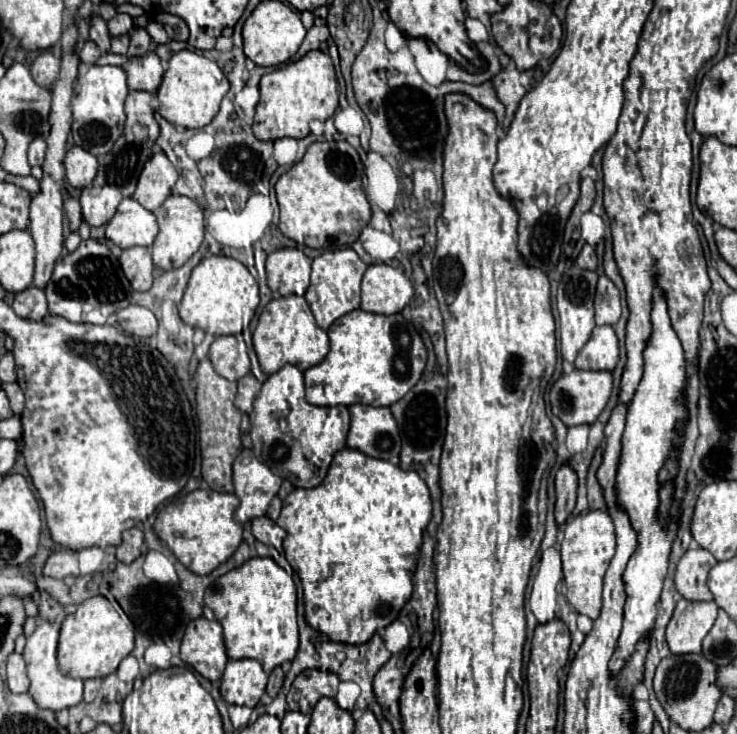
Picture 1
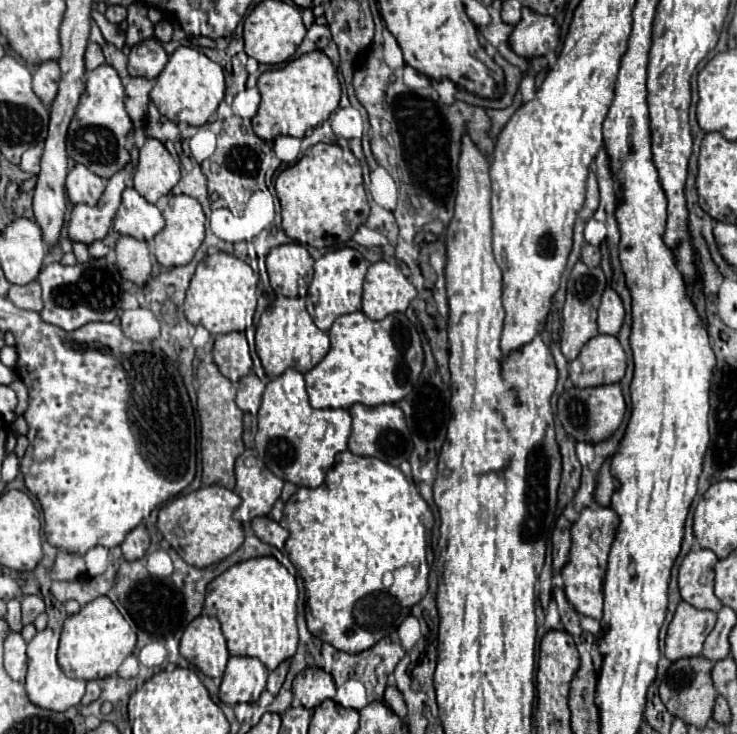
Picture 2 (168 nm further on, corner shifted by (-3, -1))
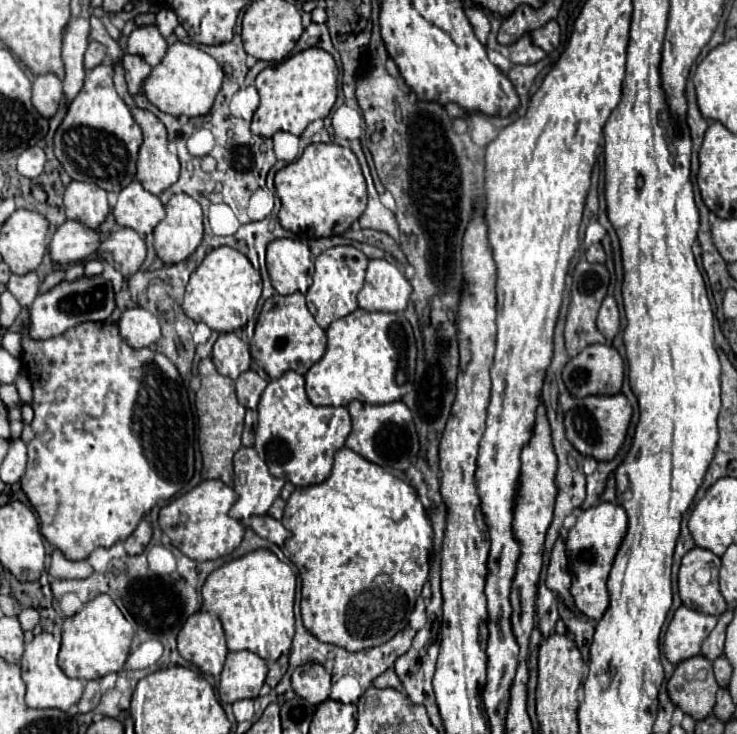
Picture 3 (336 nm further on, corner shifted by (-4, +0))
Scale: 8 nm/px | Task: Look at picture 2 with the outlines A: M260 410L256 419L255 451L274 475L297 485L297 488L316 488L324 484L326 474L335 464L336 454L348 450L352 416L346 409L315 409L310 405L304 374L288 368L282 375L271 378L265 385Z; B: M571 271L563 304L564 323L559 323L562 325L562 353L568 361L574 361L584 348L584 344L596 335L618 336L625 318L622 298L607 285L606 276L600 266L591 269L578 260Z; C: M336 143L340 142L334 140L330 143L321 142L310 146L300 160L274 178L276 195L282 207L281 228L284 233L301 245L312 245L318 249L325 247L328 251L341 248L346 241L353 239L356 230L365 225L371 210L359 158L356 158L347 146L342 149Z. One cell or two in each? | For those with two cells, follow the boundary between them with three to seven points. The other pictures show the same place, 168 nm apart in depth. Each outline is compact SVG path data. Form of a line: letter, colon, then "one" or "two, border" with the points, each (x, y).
A: one
B: two, border (607, 286), (601, 292), (600, 302), (596, 311), (596, 323), (599, 333)
C: one

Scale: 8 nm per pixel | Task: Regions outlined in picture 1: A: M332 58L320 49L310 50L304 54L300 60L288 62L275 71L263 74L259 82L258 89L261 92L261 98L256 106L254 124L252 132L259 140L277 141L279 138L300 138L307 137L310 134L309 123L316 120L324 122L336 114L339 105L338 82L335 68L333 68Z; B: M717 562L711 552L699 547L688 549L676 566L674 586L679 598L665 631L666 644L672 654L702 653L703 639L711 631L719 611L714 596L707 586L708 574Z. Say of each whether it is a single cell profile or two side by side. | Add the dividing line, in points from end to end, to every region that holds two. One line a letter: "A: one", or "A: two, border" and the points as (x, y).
A: one
B: two, border (679, 597), (690, 600), (713, 600)

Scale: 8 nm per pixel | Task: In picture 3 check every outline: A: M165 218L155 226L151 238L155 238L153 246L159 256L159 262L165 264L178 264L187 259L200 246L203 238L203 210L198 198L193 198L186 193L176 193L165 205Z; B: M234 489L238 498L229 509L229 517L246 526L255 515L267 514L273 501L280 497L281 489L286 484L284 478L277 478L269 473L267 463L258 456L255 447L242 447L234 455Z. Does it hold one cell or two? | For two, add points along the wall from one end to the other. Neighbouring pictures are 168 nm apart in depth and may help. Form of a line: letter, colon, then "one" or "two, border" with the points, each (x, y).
A: one
B: one

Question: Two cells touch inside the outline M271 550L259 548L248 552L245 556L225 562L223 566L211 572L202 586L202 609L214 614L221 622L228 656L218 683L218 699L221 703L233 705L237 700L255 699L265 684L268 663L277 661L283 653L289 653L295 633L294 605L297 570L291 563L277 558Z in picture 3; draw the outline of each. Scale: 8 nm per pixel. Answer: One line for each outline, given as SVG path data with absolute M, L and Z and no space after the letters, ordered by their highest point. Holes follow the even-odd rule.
M259 548L245 556L225 562L211 572L202 586L202 609L214 614L221 622L228 651L249 650L267 663L277 661L283 653L289 653L295 633L294 605L297 570L291 563L277 558L271 550Z
M249 650L228 651L218 683L218 699L233 705L237 700L255 699L265 684L268 663Z

